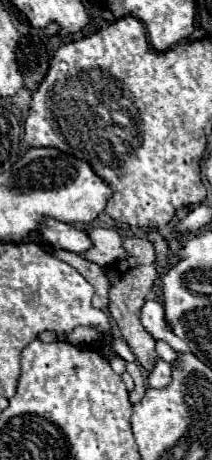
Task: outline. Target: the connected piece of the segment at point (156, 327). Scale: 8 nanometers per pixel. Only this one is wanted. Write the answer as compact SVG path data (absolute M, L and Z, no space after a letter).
M147 300L143 304L143 308L141 308L141 322L147 328L147 332L151 332L153 338L157 338L157 340L167 340L171 344L171 348L181 352L181 354L189 352L189 346L181 338L177 338L173 332L169 332L165 328L163 318L165 318L165 310L163 310L163 304L159 300Z

